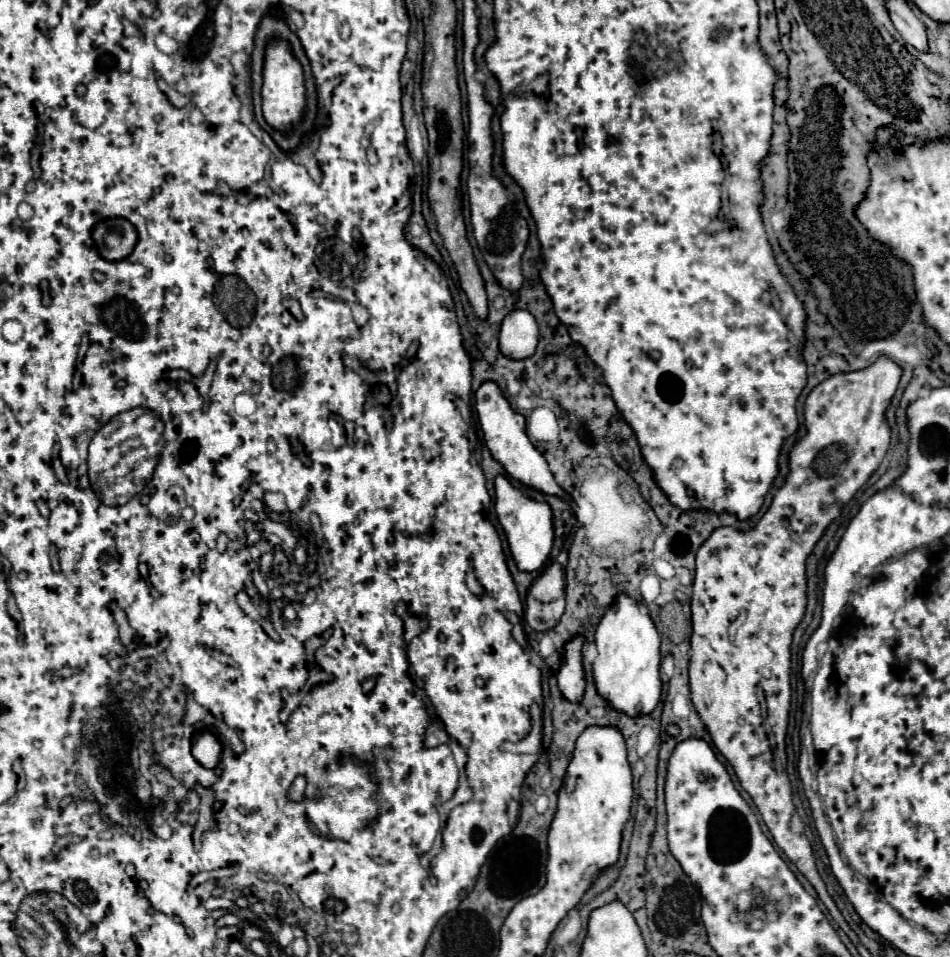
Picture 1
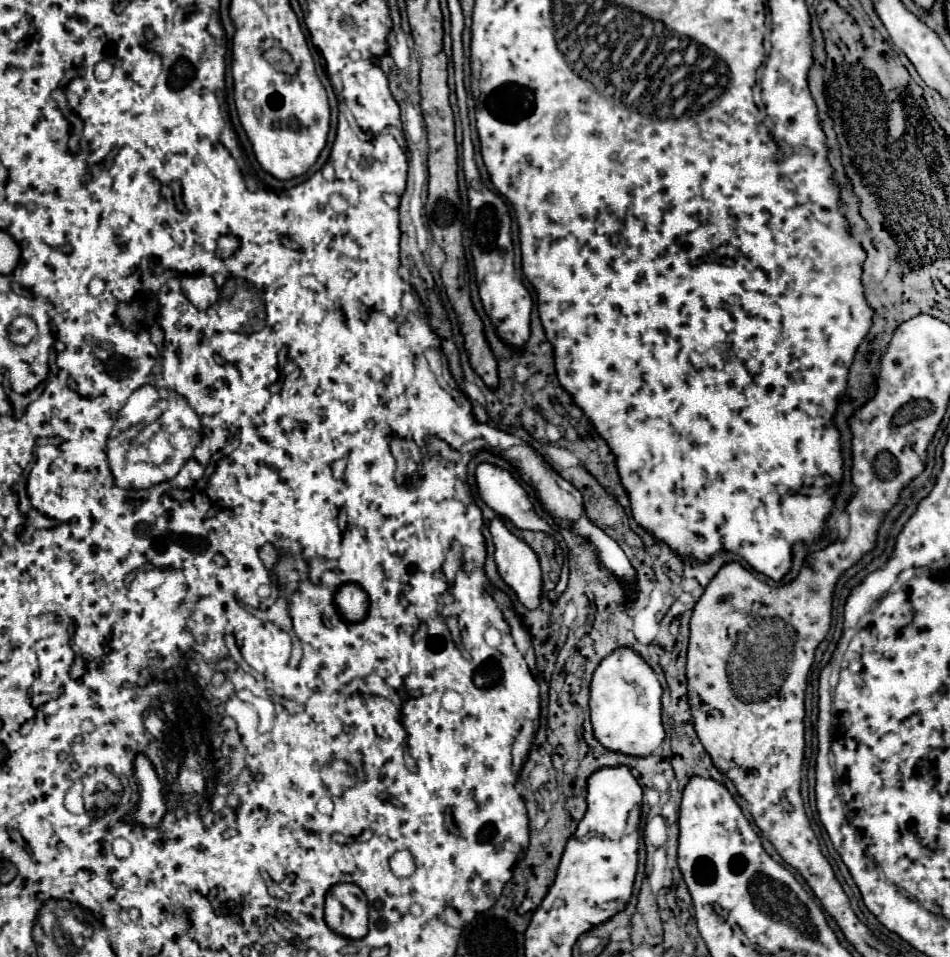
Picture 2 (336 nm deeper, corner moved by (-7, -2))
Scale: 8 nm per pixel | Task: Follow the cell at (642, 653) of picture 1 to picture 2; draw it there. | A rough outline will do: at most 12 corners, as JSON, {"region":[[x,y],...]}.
{"region":[[615,649],[593,673],[593,737],[647,757],[665,739],[661,685]]}

